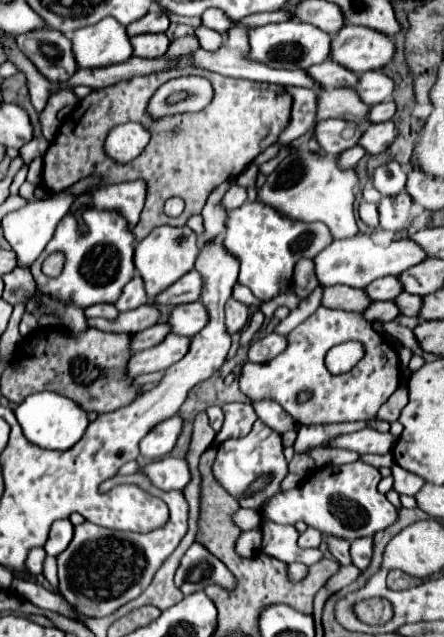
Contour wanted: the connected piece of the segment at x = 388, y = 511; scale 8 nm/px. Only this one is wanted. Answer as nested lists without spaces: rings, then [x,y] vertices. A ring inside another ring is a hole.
[[[360,460],[342,466],[322,466],[300,486],[274,494],[266,502],[262,518],[280,524],[296,524],[298,520],[302,520],[308,526],[318,528],[324,536],[334,536],[342,540],[374,536],[378,530],[392,526],[398,518],[398,510],[376,488],[380,478],[382,476],[376,468]]]

